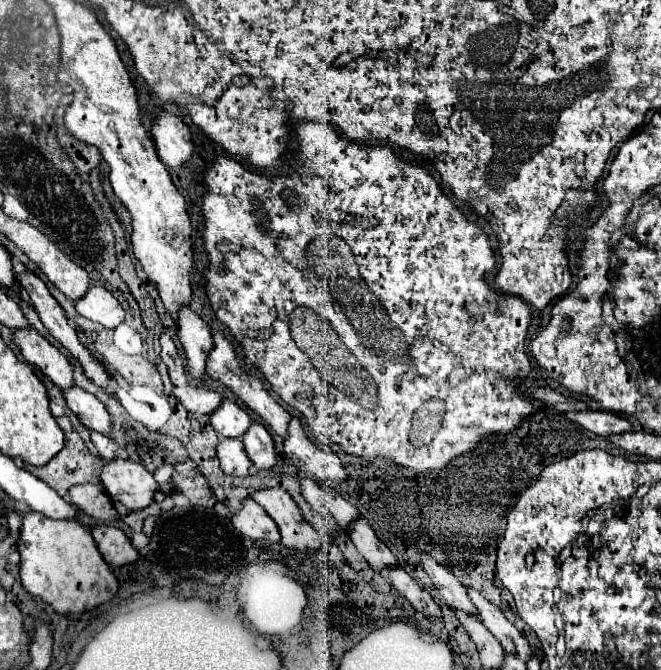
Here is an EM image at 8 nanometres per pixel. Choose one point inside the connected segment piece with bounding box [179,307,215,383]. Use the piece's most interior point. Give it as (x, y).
(194, 334)

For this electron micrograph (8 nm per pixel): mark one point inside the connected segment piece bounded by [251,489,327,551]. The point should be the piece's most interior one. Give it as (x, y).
(296, 533)

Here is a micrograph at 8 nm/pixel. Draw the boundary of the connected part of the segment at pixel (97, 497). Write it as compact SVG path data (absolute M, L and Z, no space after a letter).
M83 483L83 485L71 487L69 497L71 497L73 505L77 505L81 511L91 515L93 519L107 521L107 523L119 519L117 511L113 509L111 499L103 491L103 487L97 483Z

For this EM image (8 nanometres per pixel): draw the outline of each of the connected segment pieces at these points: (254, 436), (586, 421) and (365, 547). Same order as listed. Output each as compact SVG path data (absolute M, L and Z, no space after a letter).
M253 423L249 433L245 433L241 441L245 443L245 451L259 471L269 471L277 463L273 439L263 425Z
M589 409L589 411L579 411L579 413L567 413L565 417L573 423L581 425L583 429L589 429L589 431L603 435L603 437L633 431L633 425L629 423L629 419L615 415L611 411L605 411L605 409L599 409L599 411Z
M363 517L355 521L355 529L351 529L349 539L355 543L355 547L365 557L365 561L371 565L373 571L379 573L383 569L399 567L399 559L391 553L391 549L383 541L377 539L375 531L369 527L369 523Z

